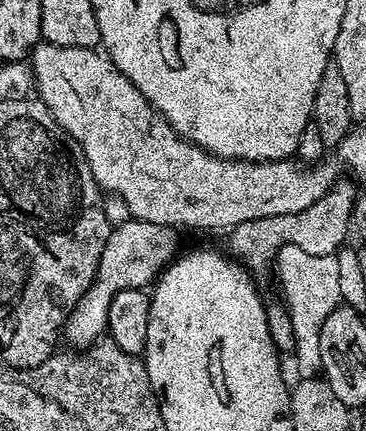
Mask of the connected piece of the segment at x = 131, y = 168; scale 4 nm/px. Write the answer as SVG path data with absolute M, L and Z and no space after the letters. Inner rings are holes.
M40 42L31 49L29 67L32 76L35 77L34 91L37 93L38 99L43 101L43 105L51 111L55 121L81 146L81 150L93 170L93 178L99 183L100 189L104 193L110 194L112 192L113 195L119 196L120 202L131 211L128 213L134 219L153 222L176 230L182 230L182 228L200 228L203 232L219 232L222 228L232 230L243 222L251 222L253 219L270 218L281 214L297 214L299 211L306 210L319 198L325 197L326 192L340 179L341 173L339 173L338 166L327 164L328 162L307 163L300 162L295 158L285 160L226 160L224 156L214 156L213 153L206 152L203 148L199 148L193 142L186 140L184 136L178 136L173 130L173 126L169 126L167 119L156 112L154 106L145 98L145 94L141 94L141 90L137 90L137 86L133 86L133 82L129 82L129 78L125 78L125 74L121 74L121 70L117 70L115 63L102 51L93 48L53 46L46 42Z

